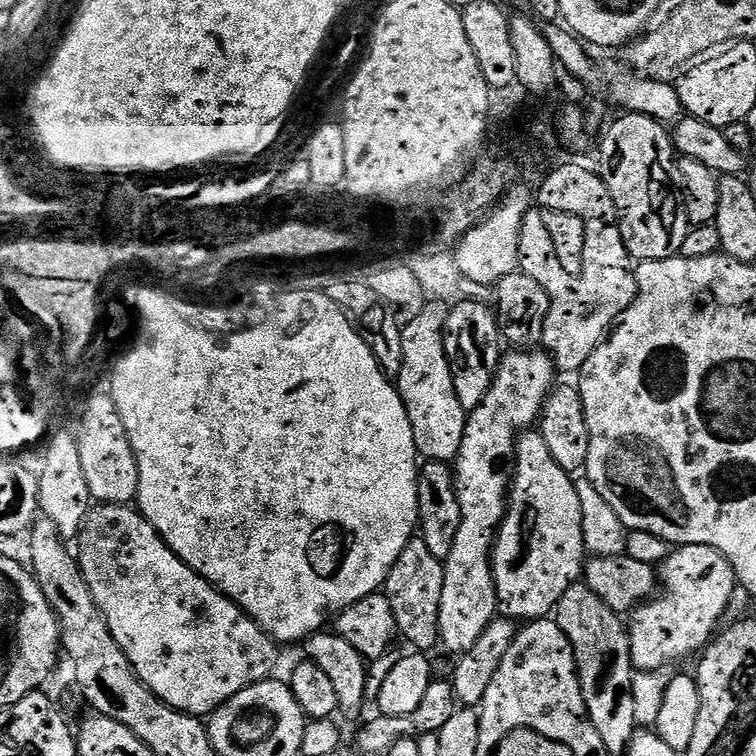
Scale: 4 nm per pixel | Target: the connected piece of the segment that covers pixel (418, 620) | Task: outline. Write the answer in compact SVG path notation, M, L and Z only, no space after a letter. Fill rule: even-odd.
M413 538L398 554L398 562L384 579L382 589L386 598L390 598L390 606L394 610L396 631L413 644L420 654L431 653L432 647L440 644L440 627L438 626L438 610L442 606L442 582L444 581L444 561L434 558L426 542Z

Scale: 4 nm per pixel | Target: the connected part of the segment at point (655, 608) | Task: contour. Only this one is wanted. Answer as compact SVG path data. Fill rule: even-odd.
M686 544L669 553L659 565L658 584L662 589L659 595L641 604L630 616L628 641L632 666L642 672L659 673L664 670L660 668L670 667L675 660L684 660L691 652L699 653L721 627L720 619L732 595L738 592L730 562L714 546L697 544Z

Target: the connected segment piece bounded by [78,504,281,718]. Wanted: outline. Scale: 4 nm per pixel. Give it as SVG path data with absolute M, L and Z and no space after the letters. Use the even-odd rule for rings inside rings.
M100 504L89 512L78 537L80 569L110 626L114 642L126 654L136 677L159 700L191 716L207 717L242 690L269 679L281 649L228 596L202 579L168 549L167 542L135 507Z

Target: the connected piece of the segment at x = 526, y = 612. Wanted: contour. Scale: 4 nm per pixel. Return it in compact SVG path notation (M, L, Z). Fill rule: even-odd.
M525 431L516 446L508 511L492 546L499 611L517 622L540 622L551 617L562 594L581 579L585 563L582 502L578 502L576 480L554 462L539 431Z

